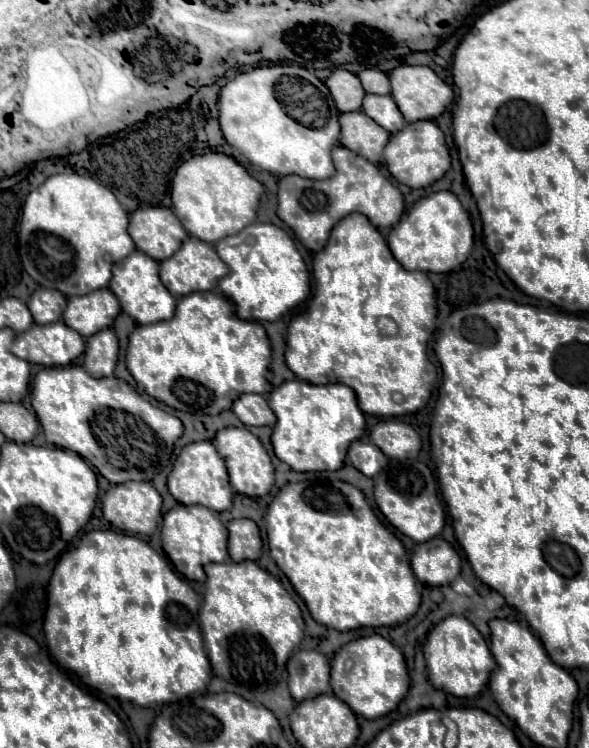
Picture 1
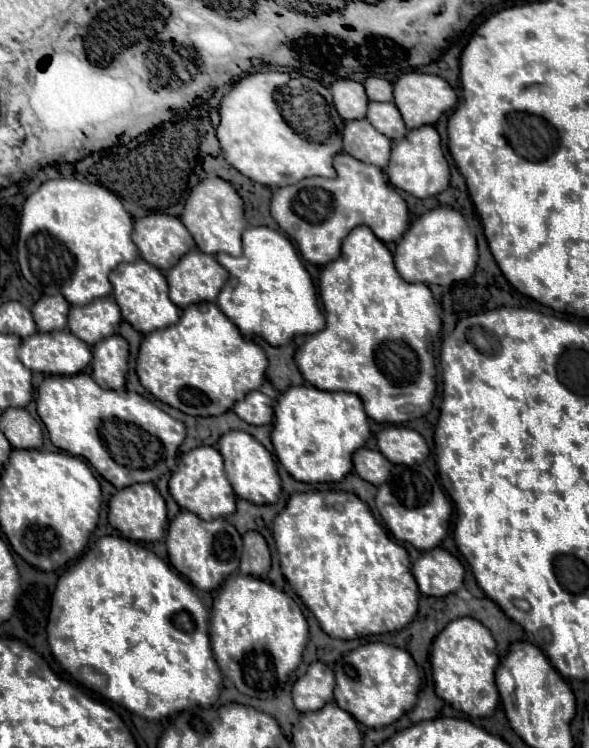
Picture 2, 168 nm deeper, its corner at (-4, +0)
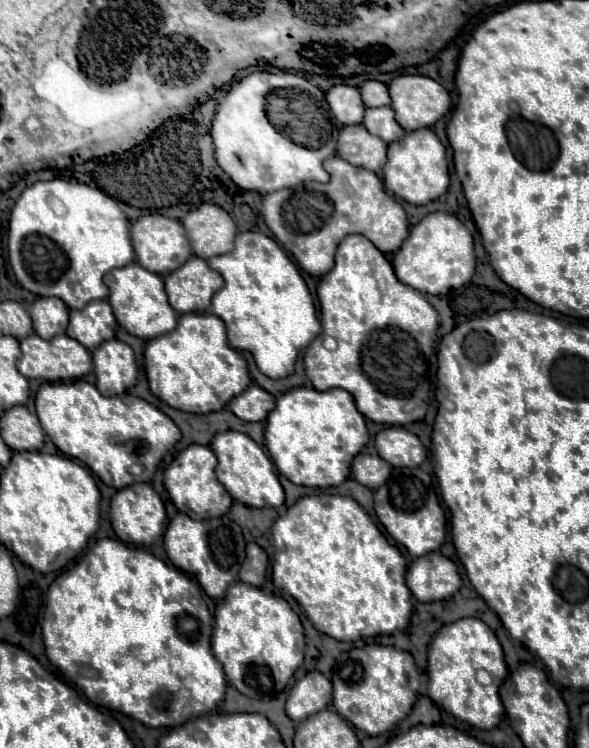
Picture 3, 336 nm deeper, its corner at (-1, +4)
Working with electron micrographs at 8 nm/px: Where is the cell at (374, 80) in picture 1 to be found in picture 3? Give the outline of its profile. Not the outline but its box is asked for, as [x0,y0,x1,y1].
[361,81,389,107]

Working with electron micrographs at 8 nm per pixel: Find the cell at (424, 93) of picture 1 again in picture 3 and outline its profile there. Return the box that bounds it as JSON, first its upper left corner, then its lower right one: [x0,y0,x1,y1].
[389,75,451,131]

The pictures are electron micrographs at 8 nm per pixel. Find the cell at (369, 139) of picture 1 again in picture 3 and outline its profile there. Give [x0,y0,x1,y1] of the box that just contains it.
[337,125,387,173]

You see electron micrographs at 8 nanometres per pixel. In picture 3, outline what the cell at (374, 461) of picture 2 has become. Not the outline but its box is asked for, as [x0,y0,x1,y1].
[353,453,391,489]

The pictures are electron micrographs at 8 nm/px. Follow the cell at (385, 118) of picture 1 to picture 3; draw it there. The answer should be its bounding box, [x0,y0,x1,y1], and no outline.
[363,107,405,143]

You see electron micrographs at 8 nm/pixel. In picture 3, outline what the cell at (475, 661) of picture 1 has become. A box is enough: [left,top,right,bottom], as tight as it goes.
[427,617,507,729]

